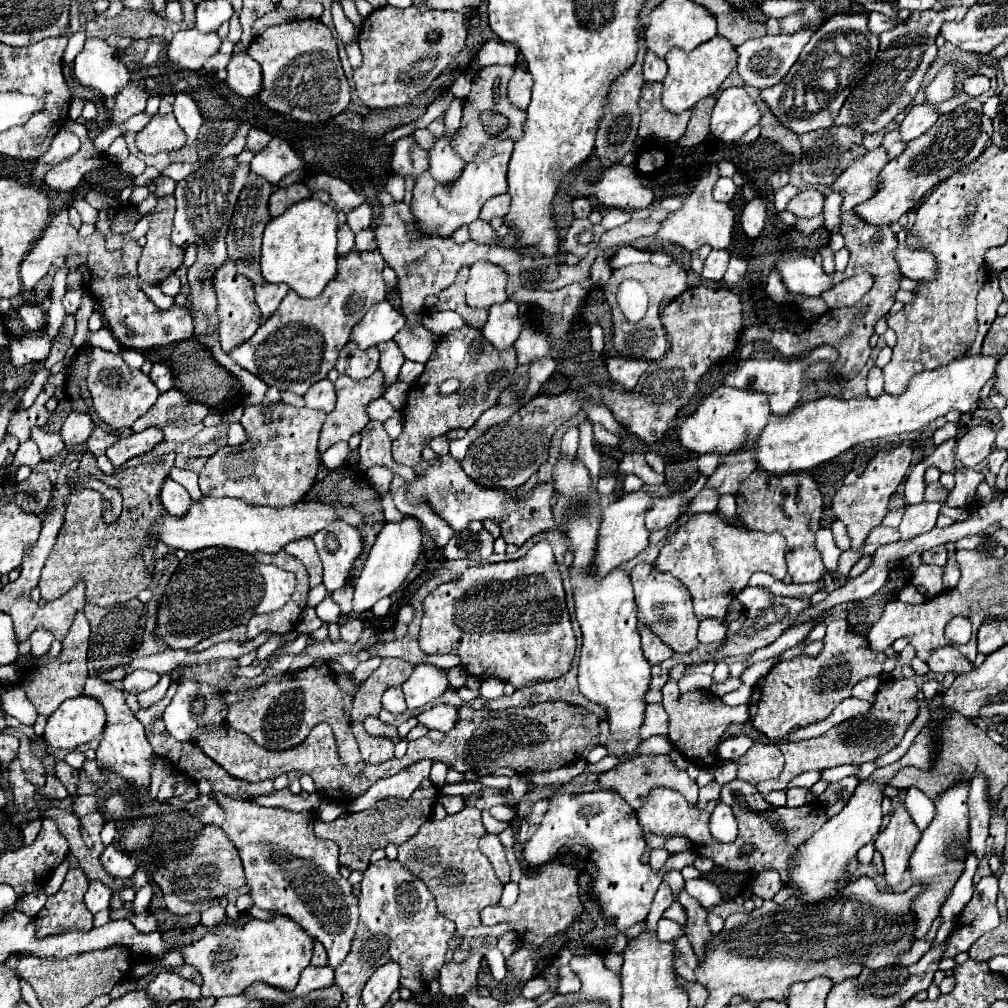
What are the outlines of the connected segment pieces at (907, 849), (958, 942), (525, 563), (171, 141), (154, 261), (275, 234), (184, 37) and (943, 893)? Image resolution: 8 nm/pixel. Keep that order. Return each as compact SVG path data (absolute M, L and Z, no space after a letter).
M904 803L894 807L890 825L874 841L876 851L880 851L884 857L884 877L890 887L900 883L904 871L908 869L908 853L912 853L920 835L921 832L906 813Z
M994 875L982 877L974 889L972 901L958 915L952 933L948 935L946 957L954 959L958 953L966 951L982 933L988 933L1000 925L1000 915L996 909L998 879Z
M536 543L522 559L508 563L486 563L468 567L458 579L436 587L424 599L424 615L420 627L420 649L426 655L454 653L460 657L462 669L480 681L496 677L510 681L514 689L522 689L532 681L552 681L570 671L576 639L566 609L562 577L554 561L550 543Z
M172 113L154 115L152 121L136 135L136 145L142 153L176 151L184 147L184 141L184 131L180 129Z
M168 195L162 197L150 213L150 229L146 233L148 241L138 259L138 275L144 281L160 283L182 265L184 249L170 243L174 211L176 201L172 195Z
M306 199L290 209L286 209L280 217L274 217L266 229L262 239L262 257L260 257L260 271L268 283L286 283L294 289L300 297L316 297L324 291L326 283L336 275L336 229L338 219L336 211L330 205L324 205L318 199Z
M196 27L176 33L168 47L168 59L184 69L198 71L202 69L204 61L218 53L220 37L216 31L200 33Z
M960 781L956 785L952 785L950 789L946 789L938 801L934 801L936 805L936 817L934 821L928 825L928 829L922 833L922 839L918 841L914 853L910 855L910 873L916 879L918 885L924 885L926 891L914 899L914 911L916 911L916 937L924 937L924 933L930 929L928 925L932 925L932 921L940 915L940 907L944 905L944 901L950 897L952 887L956 883L956 879L962 875L964 869L964 861L956 859L950 851L948 851L948 843L954 841L962 851L966 851L966 839L968 839L968 789L970 785L966 781Z

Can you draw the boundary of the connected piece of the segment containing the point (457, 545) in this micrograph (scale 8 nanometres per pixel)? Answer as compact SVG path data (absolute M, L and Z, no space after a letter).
M486 529L460 531L444 547L446 559L472 559L484 563L494 553L494 537Z

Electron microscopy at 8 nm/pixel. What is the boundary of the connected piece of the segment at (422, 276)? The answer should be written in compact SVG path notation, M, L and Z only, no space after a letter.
M394 203L394 205L382 207L382 215L378 219L378 227L374 233L376 233L384 261L400 275L398 291L402 297L402 311L408 323L414 323L422 317L422 303L428 295L436 295L440 293L440 289L446 289L448 285L452 285L460 267L472 265L478 259L490 261L508 273L508 295L512 295L520 287L530 287L530 285L524 285L524 279L528 279L528 271L532 267L536 269L536 263L532 257L524 257L516 253L514 249L504 249L496 245L478 245L476 241L458 245L450 237L420 237L420 233L416 233L416 219L412 217L412 211L406 203Z

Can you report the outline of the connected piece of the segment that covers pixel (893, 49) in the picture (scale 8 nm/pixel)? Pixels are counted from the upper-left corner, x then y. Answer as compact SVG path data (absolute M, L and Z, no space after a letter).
M952 5L950 9L942 11L914 11L908 21L900 23L892 31L882 33L876 61L872 63L868 75L848 95L834 123L858 127L864 133L876 133L884 129L898 113L902 113L914 101L912 93L918 91L924 73L928 71L928 65L932 65L932 61L936 59L936 37L940 33L942 23L960 21L966 15L966 11L968 9L960 5Z

